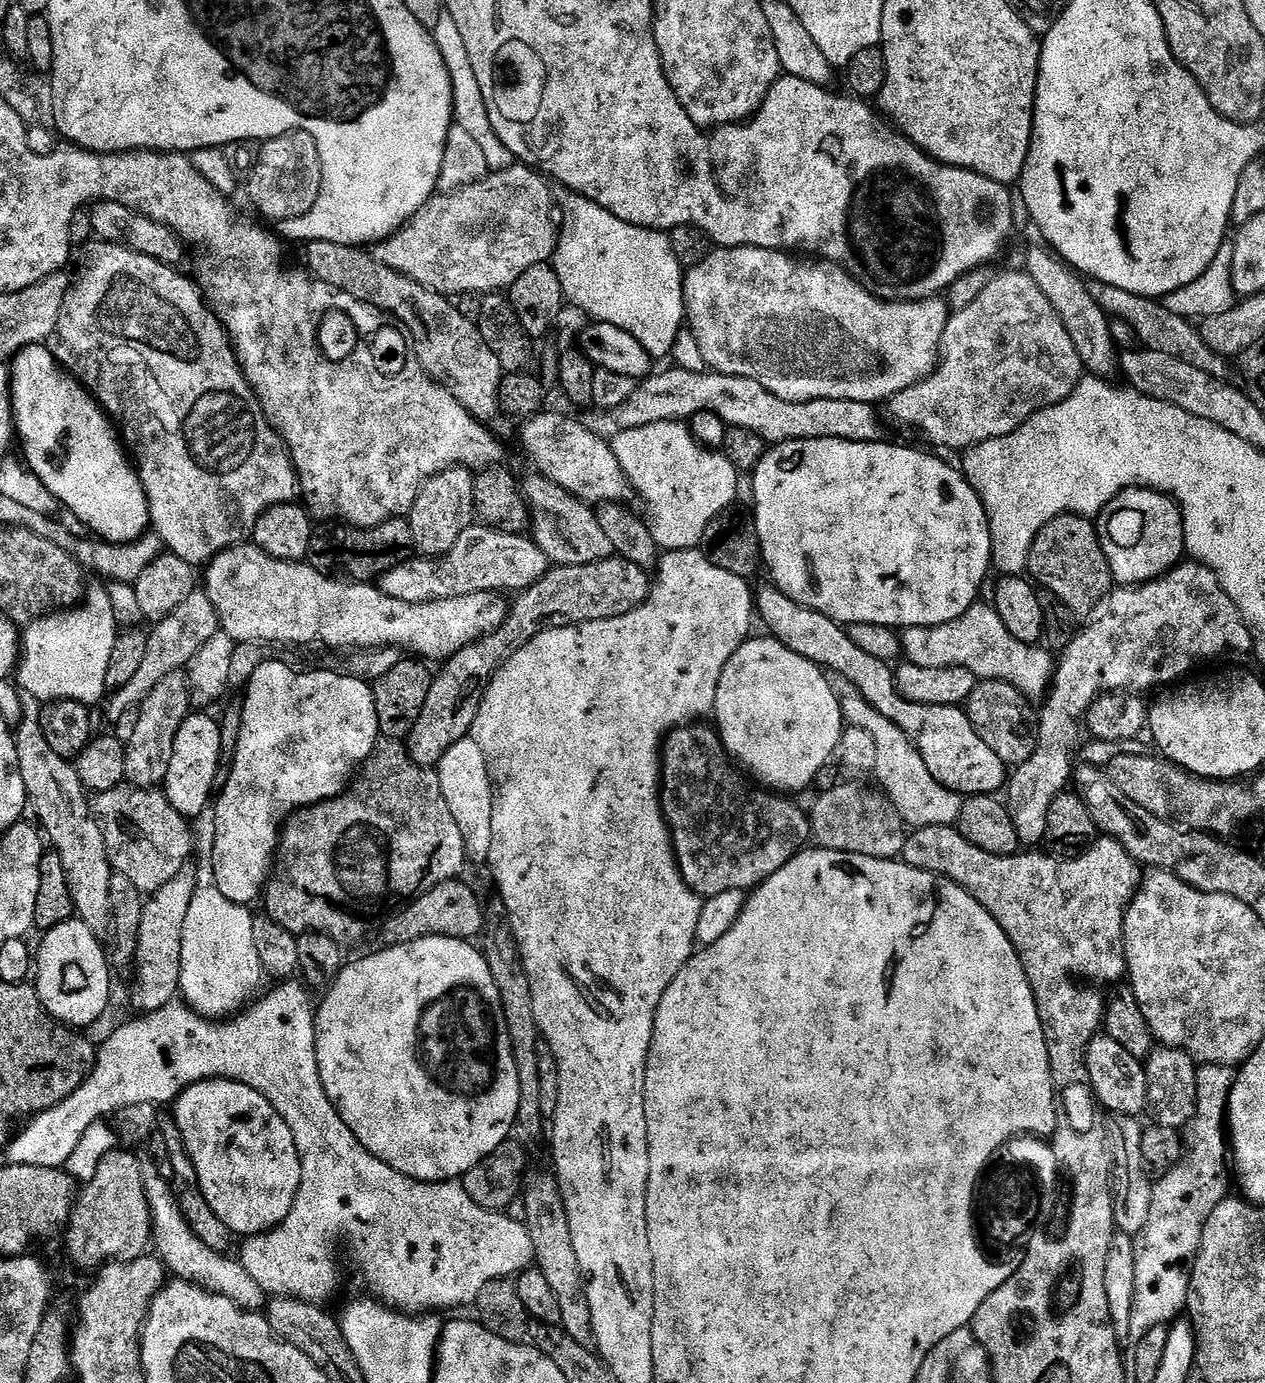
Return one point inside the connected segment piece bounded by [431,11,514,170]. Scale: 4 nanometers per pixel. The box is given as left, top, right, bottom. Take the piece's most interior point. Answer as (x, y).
(469, 110)

